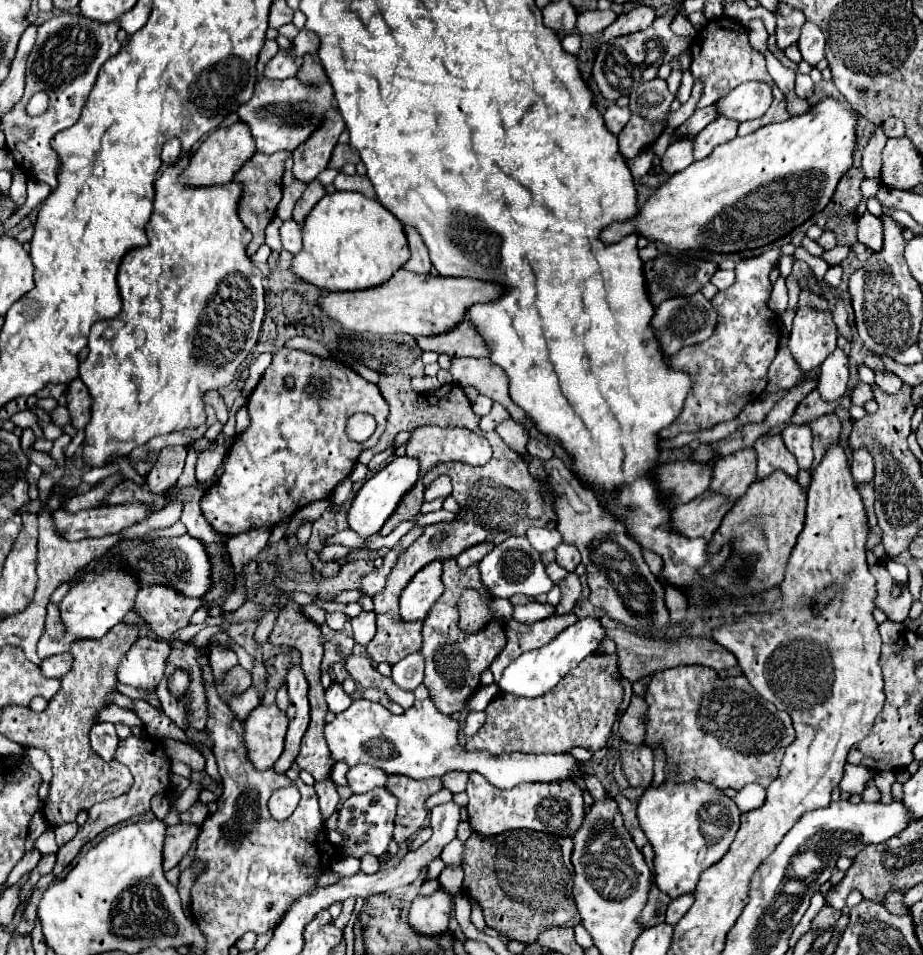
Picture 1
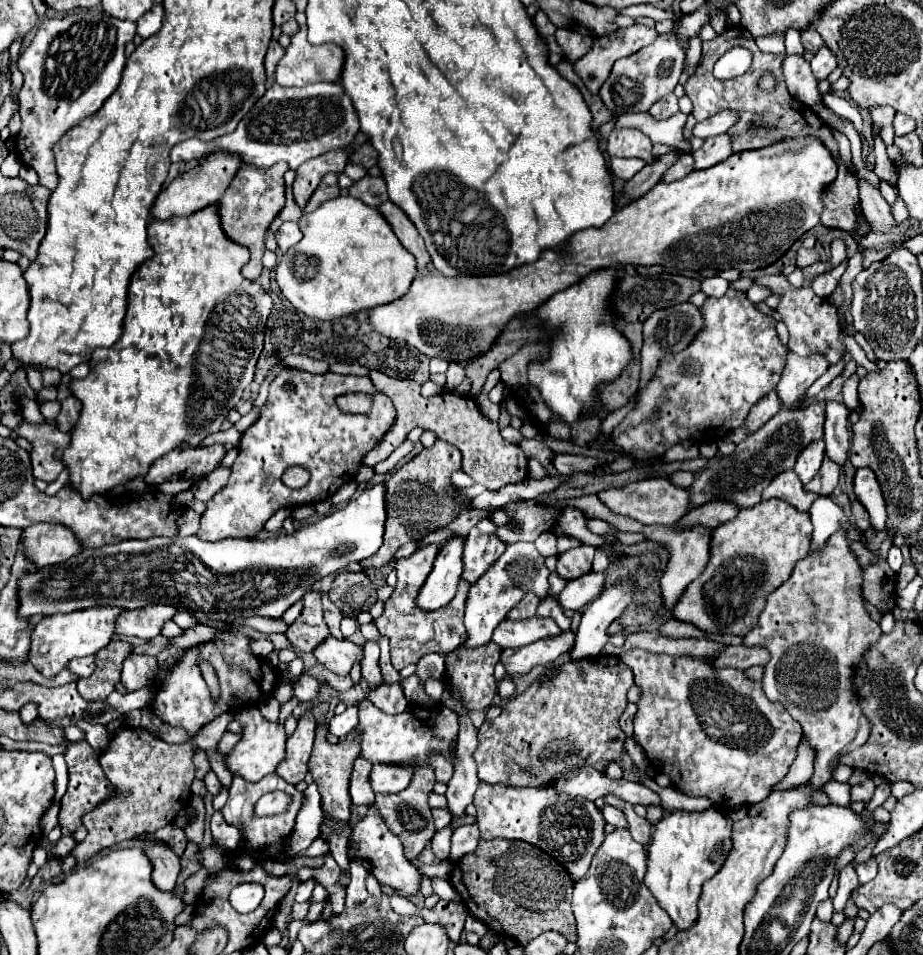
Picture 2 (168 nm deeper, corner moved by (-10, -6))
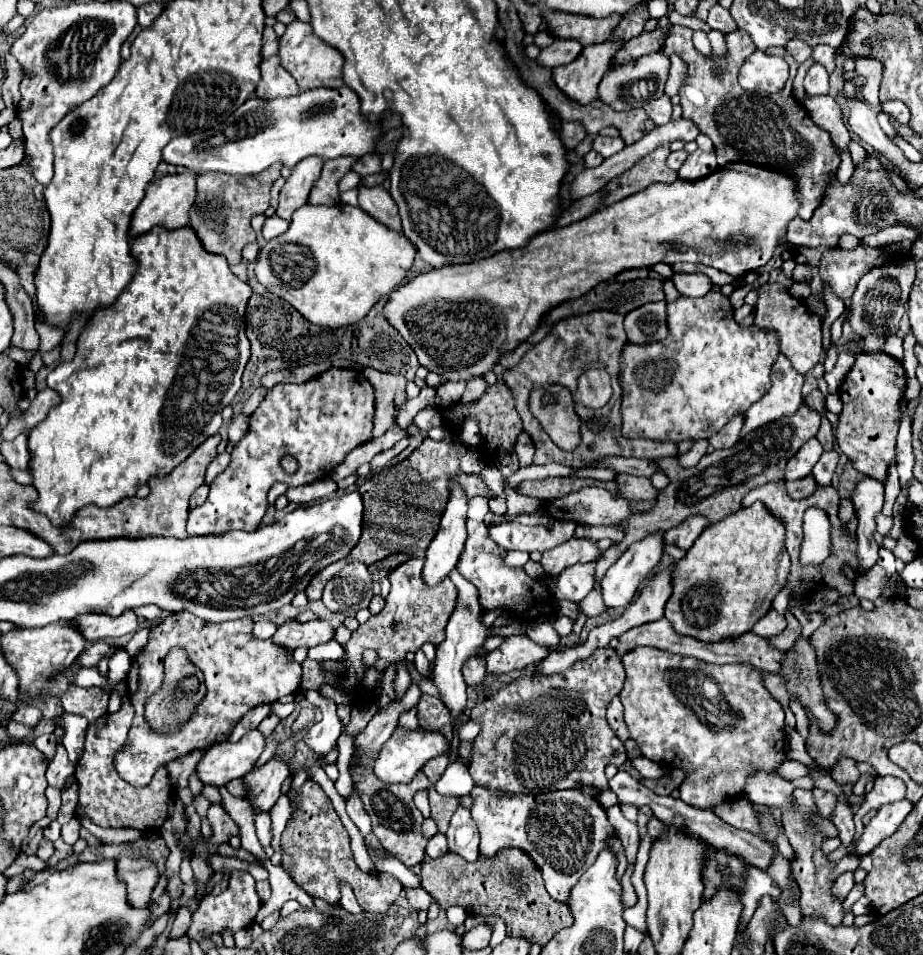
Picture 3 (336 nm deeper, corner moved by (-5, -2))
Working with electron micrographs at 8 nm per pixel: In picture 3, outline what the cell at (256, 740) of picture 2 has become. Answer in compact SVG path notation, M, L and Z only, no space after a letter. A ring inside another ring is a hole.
M257 729L245 733L237 743L217 743L197 763L197 777L203 785L223 787L233 779L245 777L263 753L263 747L265 739Z

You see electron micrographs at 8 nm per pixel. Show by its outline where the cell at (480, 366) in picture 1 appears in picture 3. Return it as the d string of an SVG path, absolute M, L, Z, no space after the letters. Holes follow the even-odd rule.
M665 301L647 303L625 315L625 333L631 343L655 343L663 341L667 335L665 321Z

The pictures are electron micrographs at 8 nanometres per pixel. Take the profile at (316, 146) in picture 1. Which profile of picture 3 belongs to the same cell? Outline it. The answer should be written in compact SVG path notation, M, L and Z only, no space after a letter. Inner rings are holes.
M305 157L301 163L297 163L293 167L291 177L287 179L287 183L283 185L283 189L279 193L277 215L281 219L289 221L293 211L307 203L309 191L321 175L321 167L323 167L323 161L317 159L317 157Z

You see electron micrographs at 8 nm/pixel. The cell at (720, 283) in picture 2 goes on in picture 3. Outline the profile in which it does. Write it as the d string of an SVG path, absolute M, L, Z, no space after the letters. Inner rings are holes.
M673 273L671 281L675 289L685 297L701 297L711 291L711 281L703 273Z

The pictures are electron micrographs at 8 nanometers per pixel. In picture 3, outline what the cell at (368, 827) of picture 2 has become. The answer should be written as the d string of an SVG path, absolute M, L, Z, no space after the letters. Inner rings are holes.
M421 887L411 889L411 891L405 891L405 895L407 895L409 903L411 903L417 911L429 909L429 905L431 905L431 895L429 895L425 889L421 889Z

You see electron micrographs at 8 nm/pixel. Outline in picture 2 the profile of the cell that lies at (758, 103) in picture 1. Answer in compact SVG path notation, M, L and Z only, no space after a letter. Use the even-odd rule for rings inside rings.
M720 111L720 113L712 115L710 119L696 123L694 135L700 137L700 139L708 139L708 137L714 137L714 135L722 135L730 127L734 127L734 123L738 123L738 119L740 119L740 113L738 111Z

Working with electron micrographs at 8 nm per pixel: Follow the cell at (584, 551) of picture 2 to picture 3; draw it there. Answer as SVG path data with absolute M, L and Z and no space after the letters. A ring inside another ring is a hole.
M567 539L565 543L549 549L543 553L541 565L545 569L547 575L557 577L561 571L565 571L567 567L575 565L575 563L591 563L591 561L599 561L601 559L601 551L597 547L595 541L591 539Z

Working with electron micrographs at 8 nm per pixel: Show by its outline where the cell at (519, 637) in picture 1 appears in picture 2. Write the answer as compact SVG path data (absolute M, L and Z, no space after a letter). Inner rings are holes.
M562 631L560 635L554 635L550 639L534 641L526 647L504 649L500 661L506 669L506 675L508 677L526 675L526 673L530 673L532 667L546 665L546 663L558 659L560 655L570 651L570 647L574 645L574 637L576 637L574 631Z

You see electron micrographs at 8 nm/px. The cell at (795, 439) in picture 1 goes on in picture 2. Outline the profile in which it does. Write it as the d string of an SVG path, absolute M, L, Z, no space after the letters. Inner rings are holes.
M814 441L810 443L802 455L798 455L798 461L794 465L794 471L800 475L802 483L808 483L820 469L822 465L822 459L824 459L824 441Z

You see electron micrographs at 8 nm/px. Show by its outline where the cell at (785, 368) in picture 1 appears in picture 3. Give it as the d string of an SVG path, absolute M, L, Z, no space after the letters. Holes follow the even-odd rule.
M743 415L733 417L733 419L731 419L719 433L715 433L715 435L709 439L709 445L713 445L715 449L733 447L733 443L737 443L737 439L739 439L741 425L743 425Z

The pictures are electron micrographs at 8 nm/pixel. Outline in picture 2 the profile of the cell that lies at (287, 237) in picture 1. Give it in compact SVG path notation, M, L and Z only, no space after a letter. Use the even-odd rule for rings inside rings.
M282 223L282 227L276 231L276 241L280 251L288 251L302 239L302 231L298 223Z

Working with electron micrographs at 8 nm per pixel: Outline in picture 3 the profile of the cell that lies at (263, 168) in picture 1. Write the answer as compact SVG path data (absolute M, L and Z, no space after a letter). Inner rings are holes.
M281 163L267 167L259 175L225 175L225 173L203 173L197 177L197 197L189 209L189 223L205 251L223 255L229 265L241 261L241 249L245 243L255 241L255 231L251 229L251 217L265 213L269 207L269 189L281 177Z

